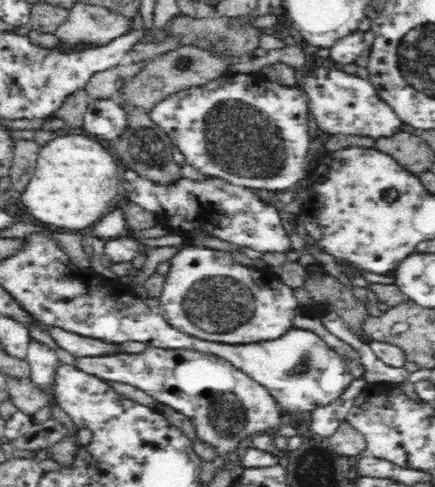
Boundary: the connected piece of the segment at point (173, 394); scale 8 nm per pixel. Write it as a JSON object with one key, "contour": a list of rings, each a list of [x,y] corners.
{"contour":[[[149,347],[138,354],[75,357],[73,367],[113,382],[131,384],[188,416],[196,426],[201,441],[217,447],[220,454],[231,453],[239,441],[248,435],[274,433],[283,422],[269,391],[243,374],[224,358],[195,350],[171,350]]]}

